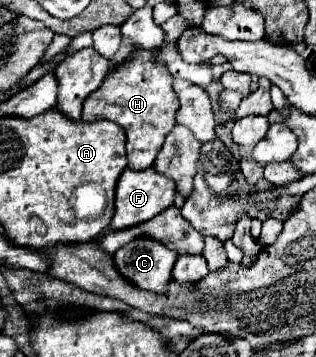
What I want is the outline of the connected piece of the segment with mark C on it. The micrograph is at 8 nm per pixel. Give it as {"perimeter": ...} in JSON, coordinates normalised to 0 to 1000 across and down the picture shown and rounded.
{"perimeter":[[[424,672],[361,717],[361,751],[443,812],[525,824],[544,784],[557,706],[481,672]]]}

